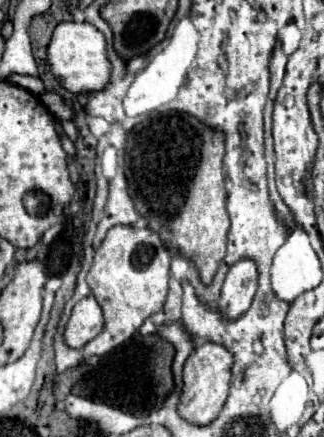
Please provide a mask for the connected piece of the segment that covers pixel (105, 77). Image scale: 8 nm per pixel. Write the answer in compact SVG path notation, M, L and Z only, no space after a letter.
M87 22L57 24L47 46L47 62L51 66L53 76L61 82L61 86L73 94L103 90L111 76L111 62L107 60L105 52L105 38L95 26Z

